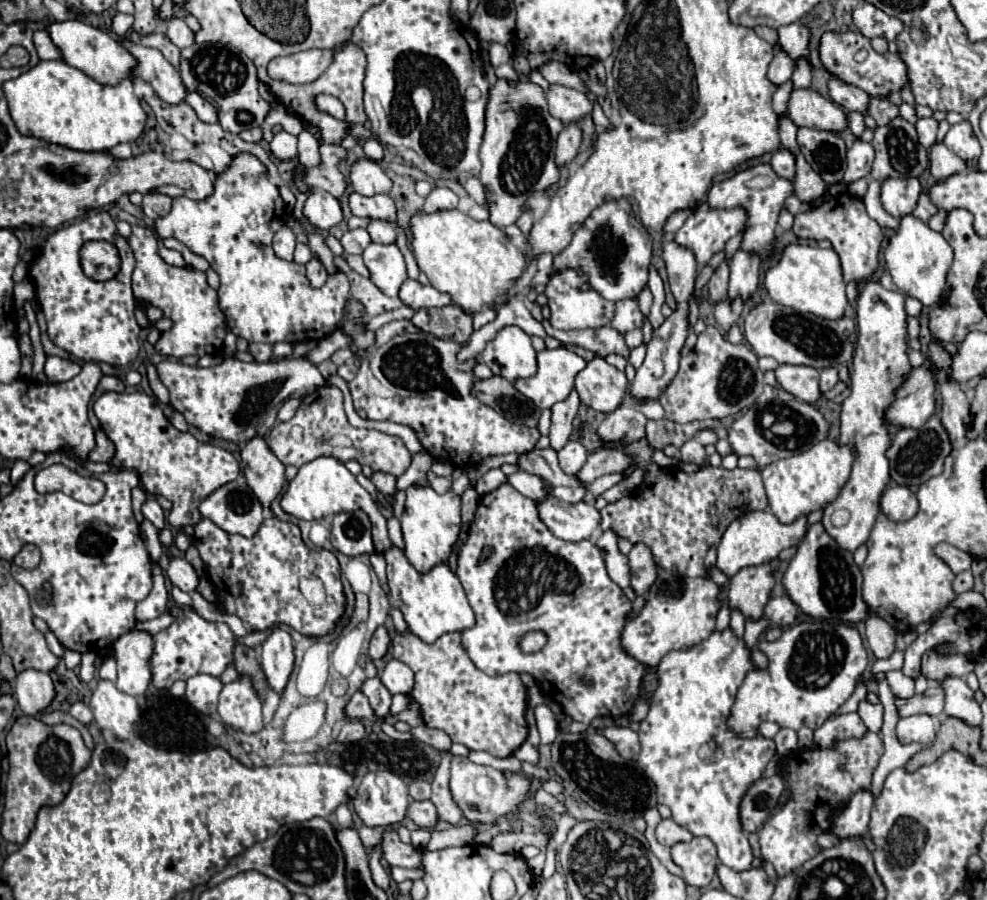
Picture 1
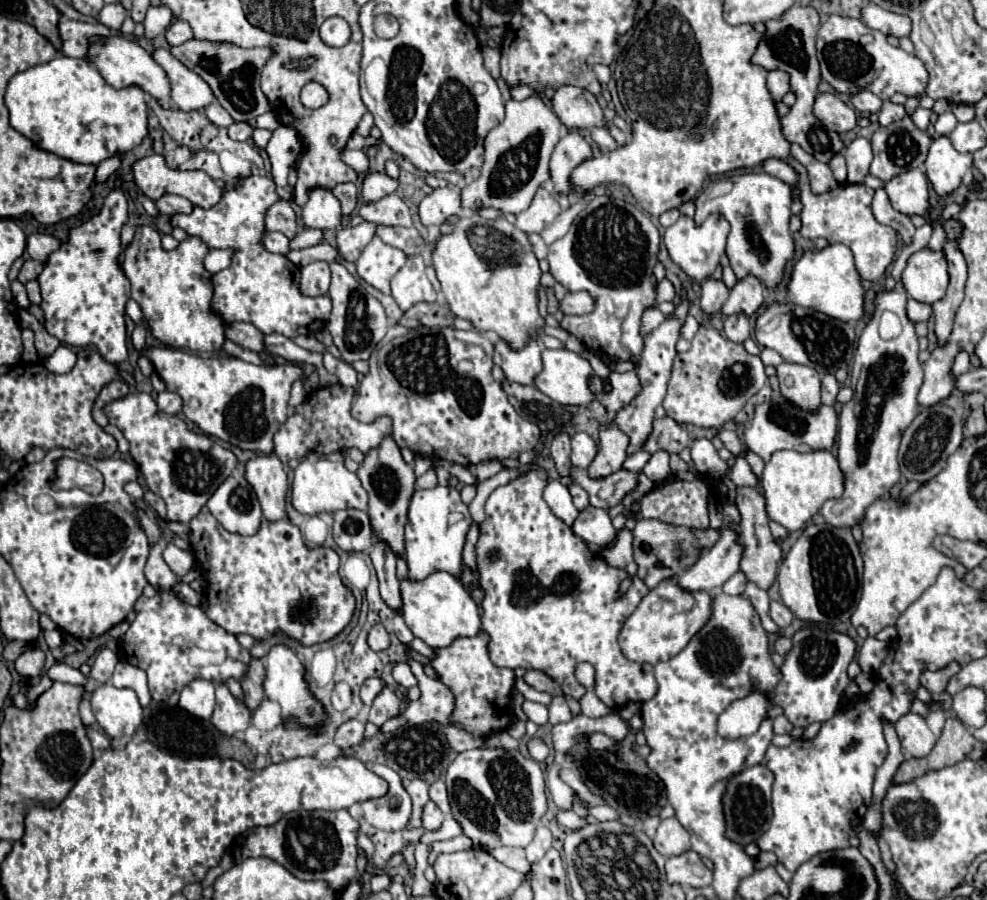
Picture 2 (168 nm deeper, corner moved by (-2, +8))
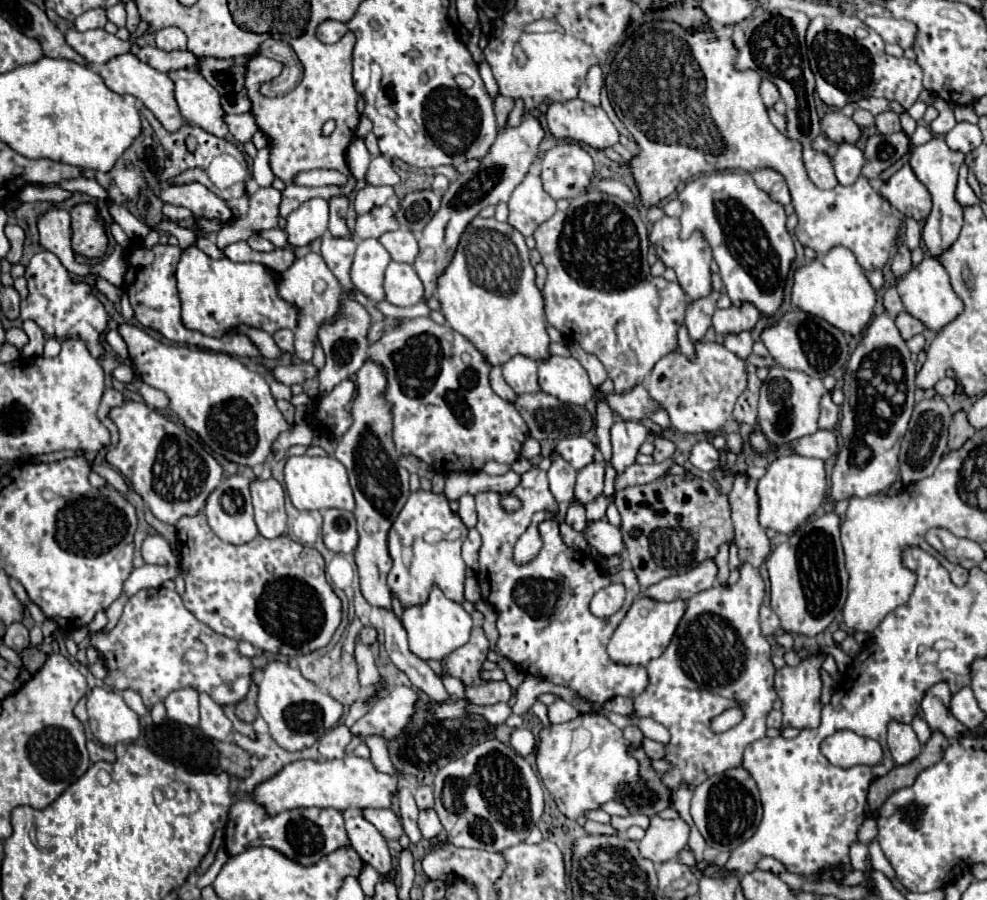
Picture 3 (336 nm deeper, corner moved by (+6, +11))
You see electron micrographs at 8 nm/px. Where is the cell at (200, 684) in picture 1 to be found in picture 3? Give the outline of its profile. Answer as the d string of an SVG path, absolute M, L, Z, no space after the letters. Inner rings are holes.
M192 687L186 689L178 689L172 691L166 697L166 709L168 709L168 717L172 721L196 727L200 721L200 713L198 713L198 691Z

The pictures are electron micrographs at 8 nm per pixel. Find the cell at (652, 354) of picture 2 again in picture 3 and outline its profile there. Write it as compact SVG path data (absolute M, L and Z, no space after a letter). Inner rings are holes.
M616 421L610 429L612 433L612 467L622 473L628 465L636 461L640 445L648 437L648 429L642 421Z

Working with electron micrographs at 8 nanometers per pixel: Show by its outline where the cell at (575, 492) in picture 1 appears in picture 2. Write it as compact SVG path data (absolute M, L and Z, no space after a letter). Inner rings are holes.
M572 484L570 488L570 494L572 494L572 498L574 498L574 506L578 508L578 510L584 510L590 502L588 502L588 492L582 488L582 486L578 486L578 484Z

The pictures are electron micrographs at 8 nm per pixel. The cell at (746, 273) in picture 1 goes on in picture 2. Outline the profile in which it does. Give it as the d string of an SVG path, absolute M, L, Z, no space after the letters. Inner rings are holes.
M752 276L738 280L738 284L730 290L726 304L722 306L722 316L726 318L726 316L732 316L732 314L740 314L740 312L746 314L748 318L754 316L764 302L762 290L764 290L762 284Z

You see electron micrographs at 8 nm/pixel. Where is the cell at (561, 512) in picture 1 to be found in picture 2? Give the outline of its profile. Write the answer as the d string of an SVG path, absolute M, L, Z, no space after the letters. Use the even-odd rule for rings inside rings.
M588 506L588 510L582 510L578 520L572 526L574 534L580 536L588 544L596 544L600 548L610 548L616 540L616 530L612 526L612 520L606 510L596 510L594 506Z

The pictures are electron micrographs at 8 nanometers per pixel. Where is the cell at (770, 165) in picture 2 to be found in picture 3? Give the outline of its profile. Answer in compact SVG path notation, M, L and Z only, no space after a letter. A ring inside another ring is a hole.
M762 167L762 169L756 169L752 173L752 177L754 177L756 185L760 189L764 189L774 201L780 201L782 205L790 203L790 191L788 191L786 179L778 171L774 171L770 167Z

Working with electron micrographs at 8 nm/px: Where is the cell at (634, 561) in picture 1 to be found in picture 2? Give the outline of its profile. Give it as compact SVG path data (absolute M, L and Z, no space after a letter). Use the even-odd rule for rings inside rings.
M656 518L638 520L632 534L634 534L634 560L638 564L638 578L650 590L656 588L662 580L676 578L678 574L682 574L684 570L694 566L696 560L700 558L700 554L704 550L710 550L720 538L720 530L716 530L716 528L706 528L706 530L684 528L684 526L666 524Z

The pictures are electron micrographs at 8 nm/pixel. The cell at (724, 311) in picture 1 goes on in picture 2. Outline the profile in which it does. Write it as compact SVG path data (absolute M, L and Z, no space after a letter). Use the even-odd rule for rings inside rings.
M744 314L728 316L724 318L724 332L728 340L736 344L744 344L744 340L750 336L750 322L748 318L744 318Z

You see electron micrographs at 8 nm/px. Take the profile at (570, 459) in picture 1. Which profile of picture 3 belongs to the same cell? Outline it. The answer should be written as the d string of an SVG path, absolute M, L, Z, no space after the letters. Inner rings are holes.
M584 435L564 437L558 441L556 449L574 469L582 469L596 457L596 445L592 441L588 441Z

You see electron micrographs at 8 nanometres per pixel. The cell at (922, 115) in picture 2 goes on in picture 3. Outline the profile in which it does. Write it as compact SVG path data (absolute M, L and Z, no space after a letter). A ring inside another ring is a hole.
M918 125L916 127L916 131L912 133L912 137L910 137L910 141L912 141L912 145L916 147L916 145L922 145L922 143L928 143L932 139L932 133L930 133L930 129L926 127L926 125Z

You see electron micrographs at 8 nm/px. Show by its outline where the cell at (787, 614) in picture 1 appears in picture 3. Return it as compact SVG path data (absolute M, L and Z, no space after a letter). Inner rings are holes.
M762 605L762 609L760 609L760 625L762 625L764 635L774 635L774 631L780 627L780 619L770 607Z

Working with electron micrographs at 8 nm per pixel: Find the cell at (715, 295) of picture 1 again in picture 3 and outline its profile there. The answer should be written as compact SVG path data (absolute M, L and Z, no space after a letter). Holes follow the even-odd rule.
M712 291L710 295L700 297L700 299L696 299L688 305L684 325L688 327L688 333L690 333L692 341L704 339L704 335L710 327L710 319L712 319L712 313L716 309L716 303L718 303L718 293Z

